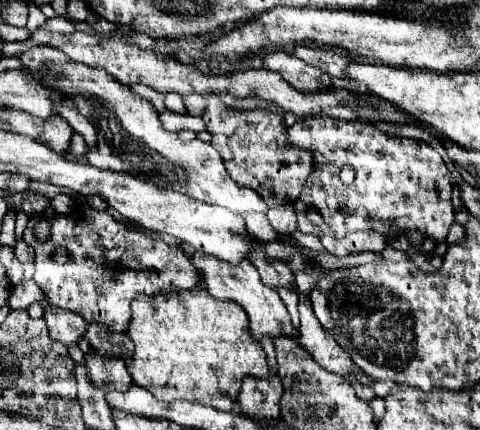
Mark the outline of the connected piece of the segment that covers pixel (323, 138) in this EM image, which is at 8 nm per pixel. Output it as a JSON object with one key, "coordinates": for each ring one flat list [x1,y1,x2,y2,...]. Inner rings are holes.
{"coordinates":[[336,118,299,120,287,131,289,140,294,140,295,145,314,154,318,162,318,168,312,178,308,178,300,200,306,206,316,206,324,222,330,224,338,238,360,230,372,230,386,236,418,230,426,238,434,238,438,242,446,240,454,222,450,170,440,156,424,154,432,150,426,142,382,134,366,122,346,122],[344,162,352,164,356,172,350,186,344,186,338,176],[358,202,360,210,346,210,356,208]]}

